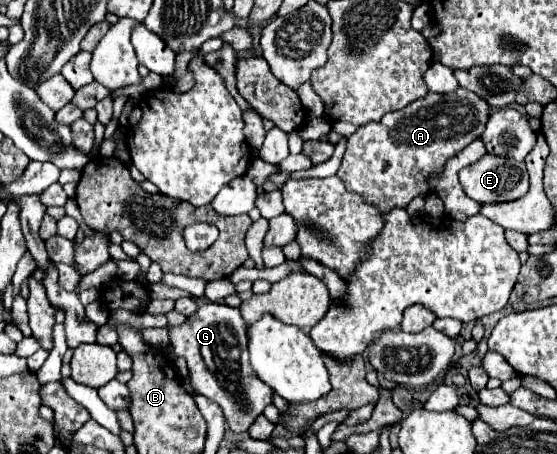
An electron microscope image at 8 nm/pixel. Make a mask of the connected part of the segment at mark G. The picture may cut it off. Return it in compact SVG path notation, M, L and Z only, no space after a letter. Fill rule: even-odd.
M206 302L182 326L168 328L168 332L174 354L184 356L188 362L194 390L218 402L226 416L228 428L236 434L244 434L264 412L264 408L272 404L274 392L264 382L260 382L260 378L256 378L256 372L250 366L248 334L246 324L240 318L240 310L226 304Z

